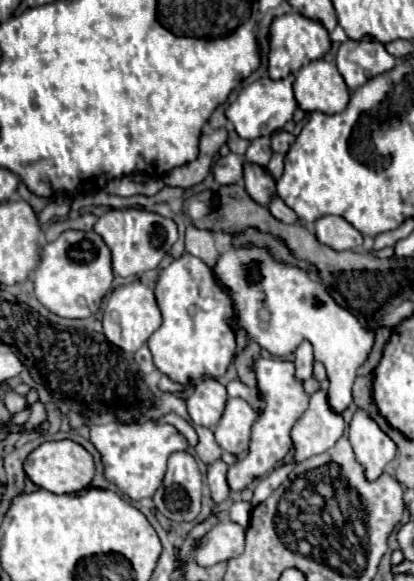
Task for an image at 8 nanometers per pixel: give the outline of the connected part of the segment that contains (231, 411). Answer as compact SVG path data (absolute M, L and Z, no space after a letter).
M228 398L226 410L214 428L216 442L222 450L238 456L248 448L250 428L256 420L256 410L242 398Z

